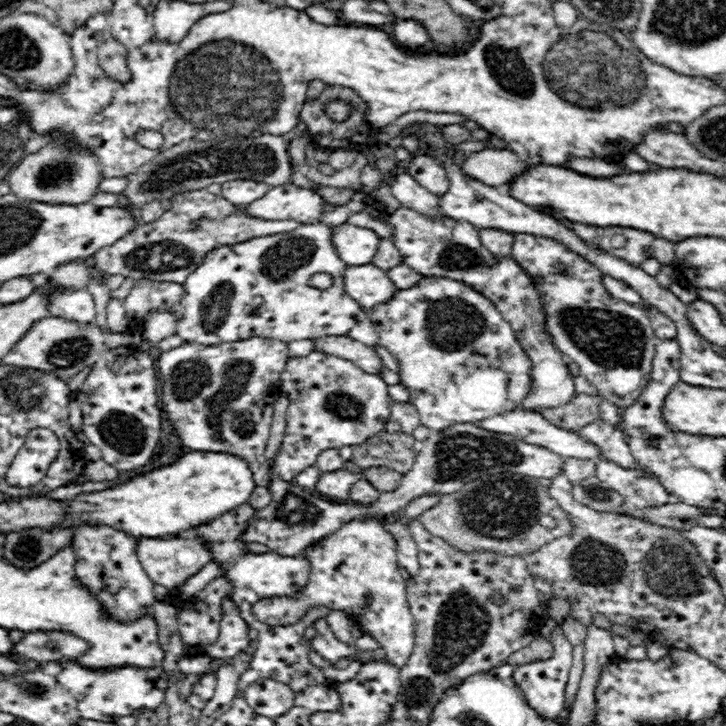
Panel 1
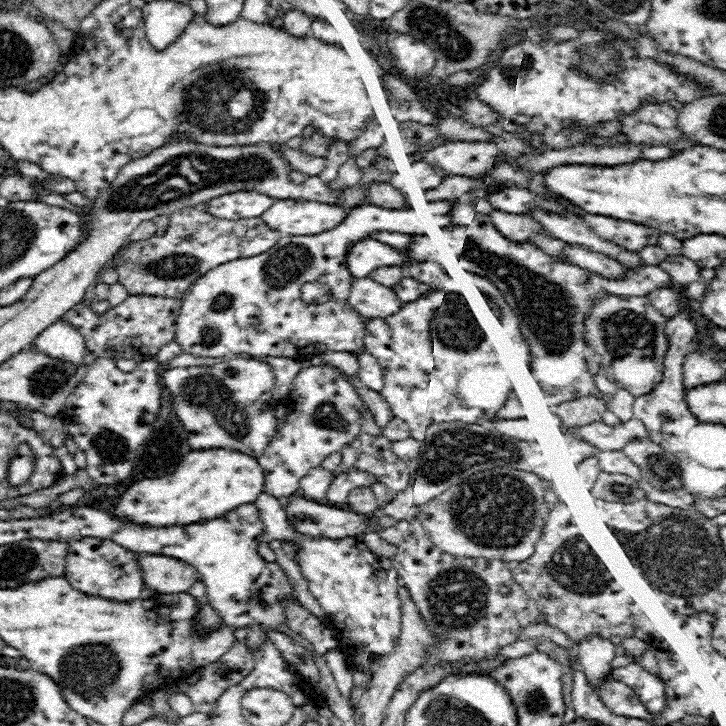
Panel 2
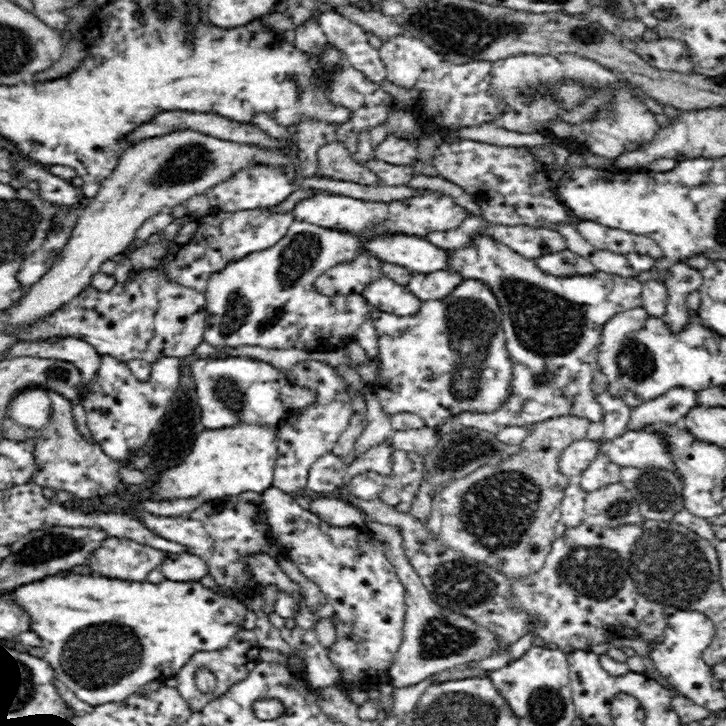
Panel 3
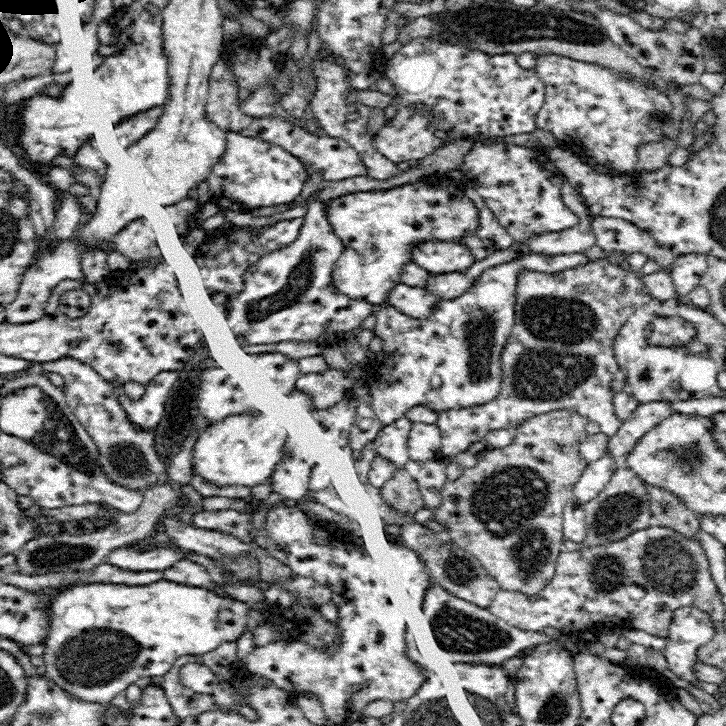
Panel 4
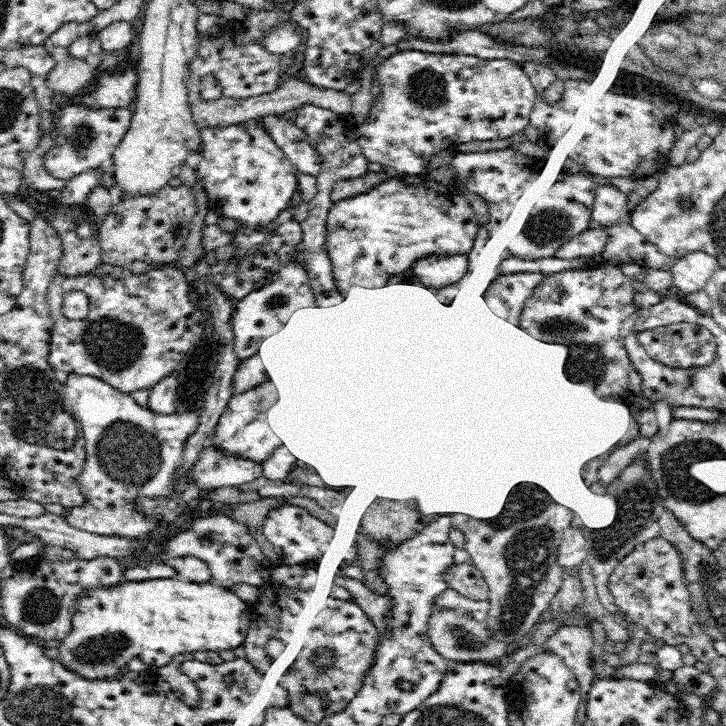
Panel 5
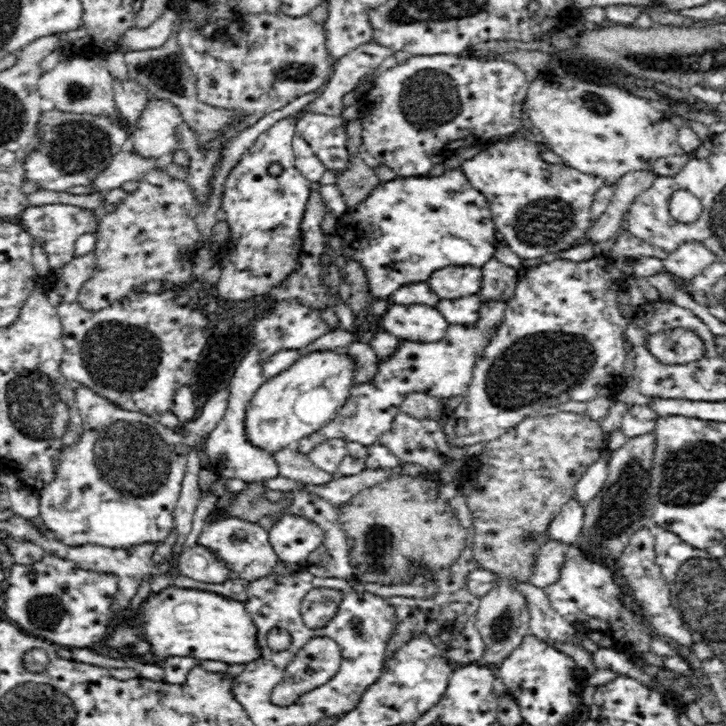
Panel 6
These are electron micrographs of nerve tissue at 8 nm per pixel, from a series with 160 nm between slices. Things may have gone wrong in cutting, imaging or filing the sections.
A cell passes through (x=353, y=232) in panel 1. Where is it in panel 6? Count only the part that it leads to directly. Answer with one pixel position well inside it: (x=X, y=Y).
(x=451, y=282)

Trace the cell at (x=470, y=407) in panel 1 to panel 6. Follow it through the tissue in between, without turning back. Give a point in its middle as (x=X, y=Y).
(x=442, y=370)

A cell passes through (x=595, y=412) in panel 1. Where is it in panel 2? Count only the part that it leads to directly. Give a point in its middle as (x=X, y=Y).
(x=575, y=414)

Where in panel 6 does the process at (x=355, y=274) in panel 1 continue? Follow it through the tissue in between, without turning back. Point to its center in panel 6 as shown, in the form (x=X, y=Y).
(x=424, y=324)

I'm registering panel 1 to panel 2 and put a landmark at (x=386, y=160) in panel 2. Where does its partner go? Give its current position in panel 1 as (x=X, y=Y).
(x=393, y=150)

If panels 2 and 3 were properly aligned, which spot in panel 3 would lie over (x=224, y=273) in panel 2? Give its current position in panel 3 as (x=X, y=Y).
(x=233, y=262)

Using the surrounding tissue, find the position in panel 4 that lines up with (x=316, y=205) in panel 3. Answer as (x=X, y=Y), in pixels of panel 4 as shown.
(x=325, y=200)

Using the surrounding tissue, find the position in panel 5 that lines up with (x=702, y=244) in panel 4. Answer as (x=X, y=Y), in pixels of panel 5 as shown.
(x=704, y=251)

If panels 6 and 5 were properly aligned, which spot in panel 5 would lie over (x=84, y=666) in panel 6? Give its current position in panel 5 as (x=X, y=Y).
(x=80, y=663)

